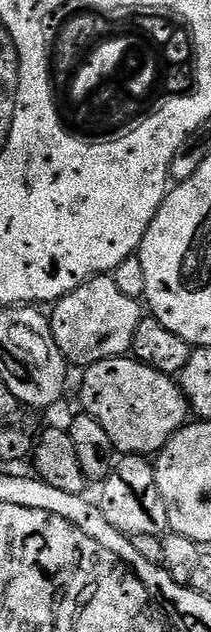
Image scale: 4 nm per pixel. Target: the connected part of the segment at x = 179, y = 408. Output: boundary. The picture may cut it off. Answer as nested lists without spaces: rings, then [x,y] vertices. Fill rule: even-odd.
[[[134,357],[97,361],[82,375],[82,410],[101,421],[101,427],[109,433],[109,441],[113,441],[120,456],[154,456],[188,422],[189,404],[182,386],[172,376]]]

